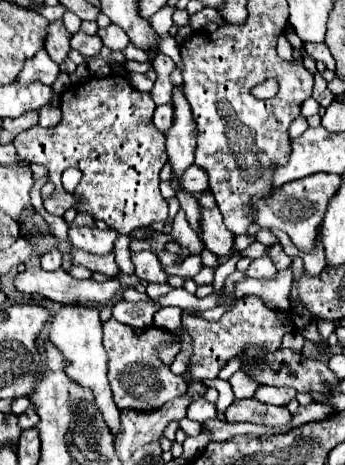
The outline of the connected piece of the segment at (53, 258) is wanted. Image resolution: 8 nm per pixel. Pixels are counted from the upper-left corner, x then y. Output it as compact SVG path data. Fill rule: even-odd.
M51 250L41 258L41 268L43 270L55 270L61 266L61 254L59 250Z

